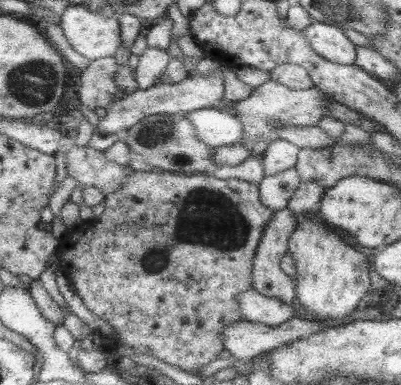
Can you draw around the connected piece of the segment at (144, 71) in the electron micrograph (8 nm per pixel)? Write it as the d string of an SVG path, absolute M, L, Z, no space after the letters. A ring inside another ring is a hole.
M147 47L138 61L135 69L136 83L138 89L145 90L155 84L155 82L163 75L170 59L175 57L169 50L155 49L155 47Z

